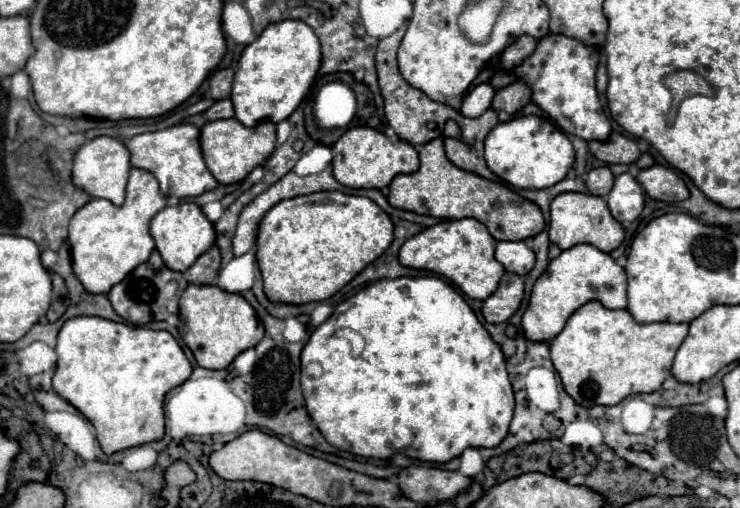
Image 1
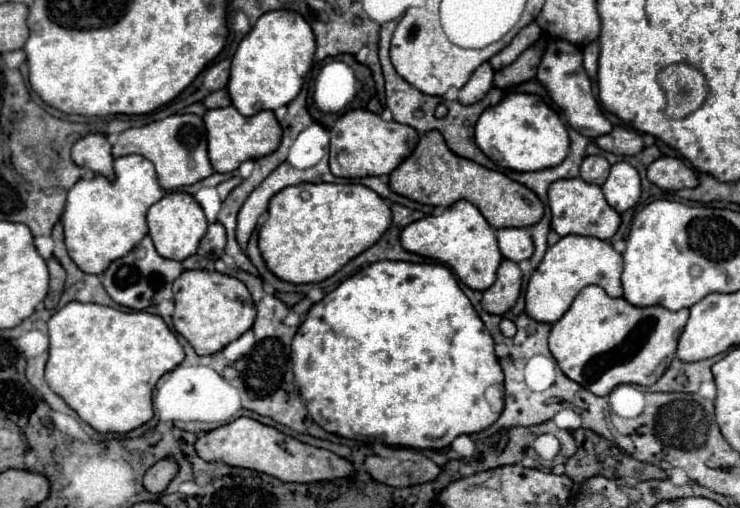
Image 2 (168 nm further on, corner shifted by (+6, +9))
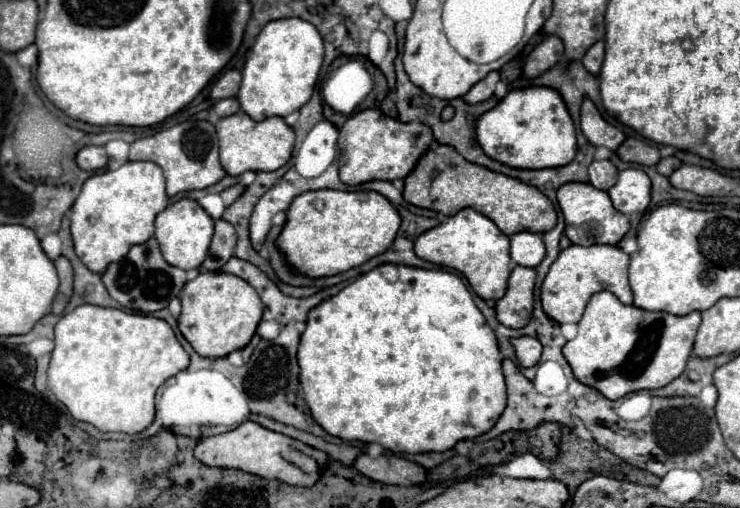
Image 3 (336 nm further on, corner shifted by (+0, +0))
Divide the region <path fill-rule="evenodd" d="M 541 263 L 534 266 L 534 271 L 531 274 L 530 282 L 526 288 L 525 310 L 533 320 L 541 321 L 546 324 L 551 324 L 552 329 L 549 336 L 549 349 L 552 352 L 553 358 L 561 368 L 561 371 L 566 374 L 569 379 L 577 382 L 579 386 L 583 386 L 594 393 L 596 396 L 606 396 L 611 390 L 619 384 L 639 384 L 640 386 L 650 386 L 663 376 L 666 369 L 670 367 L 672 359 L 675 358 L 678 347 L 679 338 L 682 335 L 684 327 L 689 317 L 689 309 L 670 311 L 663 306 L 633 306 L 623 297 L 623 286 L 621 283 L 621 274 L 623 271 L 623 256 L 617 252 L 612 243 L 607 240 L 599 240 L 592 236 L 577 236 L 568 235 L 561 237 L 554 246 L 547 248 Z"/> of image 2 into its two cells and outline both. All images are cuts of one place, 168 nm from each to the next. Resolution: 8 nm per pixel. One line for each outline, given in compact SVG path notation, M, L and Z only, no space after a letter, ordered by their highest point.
M568 235L547 248L543 257L541 263L534 266L525 291L525 310L533 320L555 324L566 314L576 295L586 286L601 286L608 296L623 297L623 256L612 247L610 241L592 236Z
M586 286L576 295L570 309L552 324L549 349L569 379L596 396L606 396L619 384L650 386L663 376L675 358L679 338L689 317L689 309L670 311L663 306L633 306L624 297L612 298L601 286Z

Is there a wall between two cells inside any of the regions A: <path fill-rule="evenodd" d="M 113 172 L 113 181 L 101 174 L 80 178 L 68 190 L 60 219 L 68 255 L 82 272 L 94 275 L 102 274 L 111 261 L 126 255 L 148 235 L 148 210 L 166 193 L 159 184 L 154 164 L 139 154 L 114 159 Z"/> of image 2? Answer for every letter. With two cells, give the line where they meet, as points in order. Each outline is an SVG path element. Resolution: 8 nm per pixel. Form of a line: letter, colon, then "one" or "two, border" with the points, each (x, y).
A: one

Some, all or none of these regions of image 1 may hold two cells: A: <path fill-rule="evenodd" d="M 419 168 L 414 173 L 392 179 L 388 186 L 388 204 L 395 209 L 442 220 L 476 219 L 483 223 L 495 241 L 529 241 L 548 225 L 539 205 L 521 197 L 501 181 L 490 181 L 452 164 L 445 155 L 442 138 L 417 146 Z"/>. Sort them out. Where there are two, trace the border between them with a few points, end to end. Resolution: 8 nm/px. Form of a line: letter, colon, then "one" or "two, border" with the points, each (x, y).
A: one

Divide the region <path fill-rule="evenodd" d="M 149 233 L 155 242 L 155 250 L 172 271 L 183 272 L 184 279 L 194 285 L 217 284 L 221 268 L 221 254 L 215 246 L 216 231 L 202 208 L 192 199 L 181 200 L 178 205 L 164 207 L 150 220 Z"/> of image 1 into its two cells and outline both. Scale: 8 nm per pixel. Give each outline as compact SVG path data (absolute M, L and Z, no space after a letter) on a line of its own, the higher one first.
M192 199L181 200L178 205L164 207L150 220L149 233L155 242L155 250L172 271L184 272L196 259L215 247L216 231L202 208Z
M215 246L200 255L195 263L183 272L183 276L189 284L214 285L217 284L220 268L221 254L219 248Z

